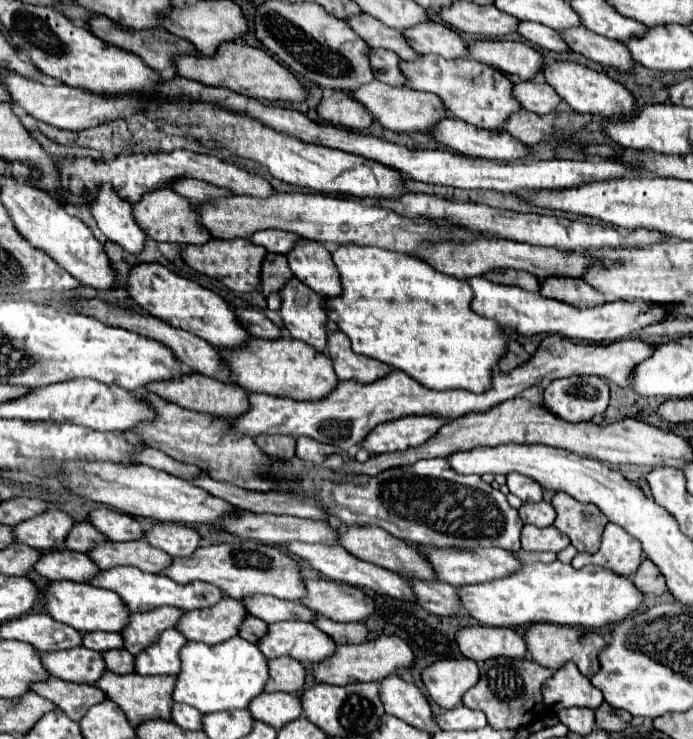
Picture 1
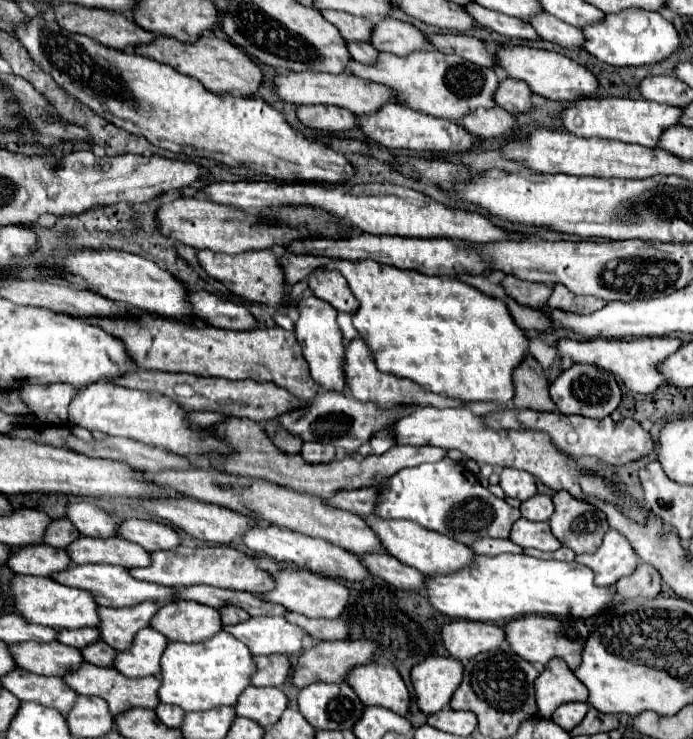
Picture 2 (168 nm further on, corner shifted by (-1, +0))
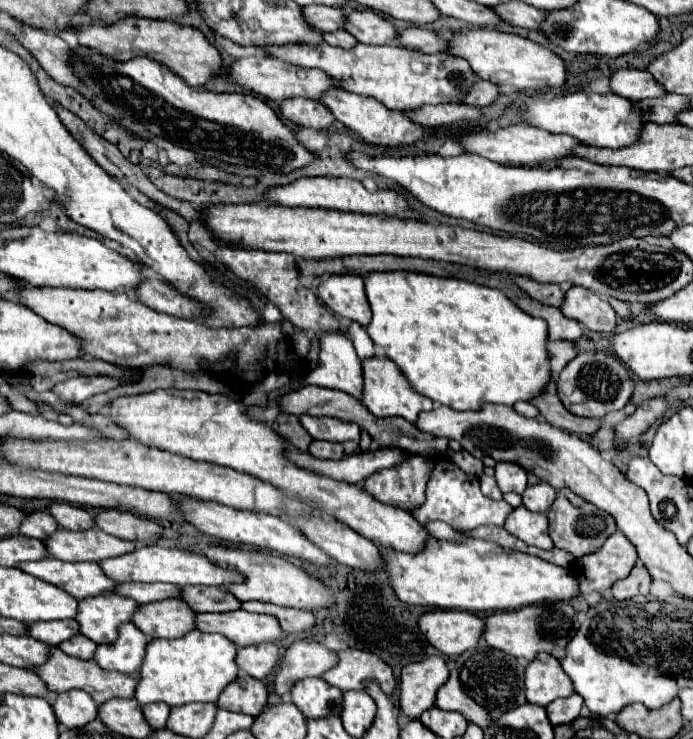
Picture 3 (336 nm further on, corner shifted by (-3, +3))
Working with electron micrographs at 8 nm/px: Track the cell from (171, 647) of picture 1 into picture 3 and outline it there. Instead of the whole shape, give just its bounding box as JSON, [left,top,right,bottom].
[94,623,148,675]

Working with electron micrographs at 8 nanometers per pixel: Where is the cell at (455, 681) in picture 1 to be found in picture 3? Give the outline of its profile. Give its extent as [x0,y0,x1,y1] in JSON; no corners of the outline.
[400,655,448,719]

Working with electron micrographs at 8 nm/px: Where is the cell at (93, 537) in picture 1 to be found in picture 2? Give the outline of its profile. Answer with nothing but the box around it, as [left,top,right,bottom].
[44,518,82,548]

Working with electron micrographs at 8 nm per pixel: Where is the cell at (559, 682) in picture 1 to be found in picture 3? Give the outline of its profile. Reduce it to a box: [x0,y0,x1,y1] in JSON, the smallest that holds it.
[524,653,574,707]

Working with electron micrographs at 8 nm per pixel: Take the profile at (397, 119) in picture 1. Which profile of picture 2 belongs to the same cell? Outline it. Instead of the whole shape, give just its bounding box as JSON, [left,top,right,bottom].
[276,74,400,116]

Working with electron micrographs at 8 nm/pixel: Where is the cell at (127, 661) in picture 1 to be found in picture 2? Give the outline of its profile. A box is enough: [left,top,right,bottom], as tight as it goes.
[82,642,116,668]

